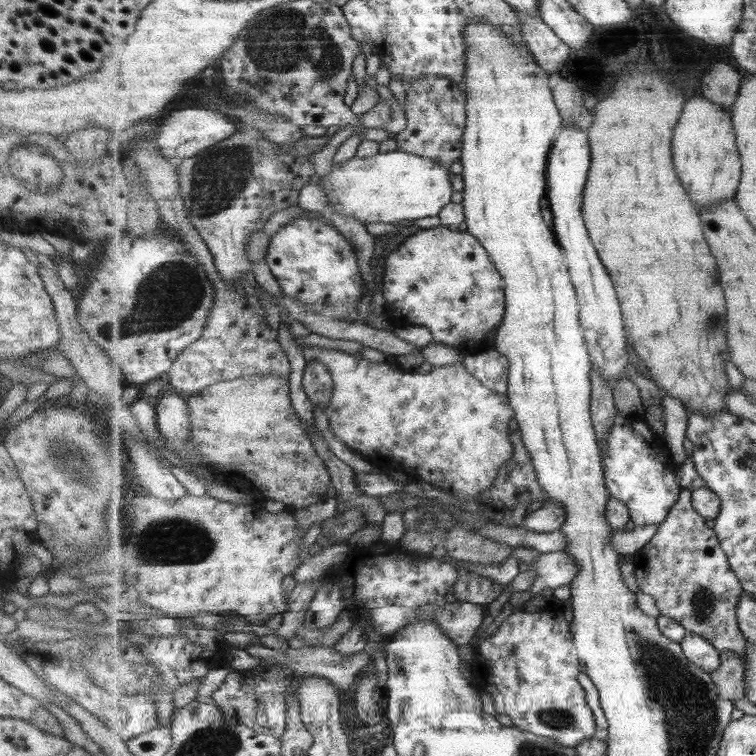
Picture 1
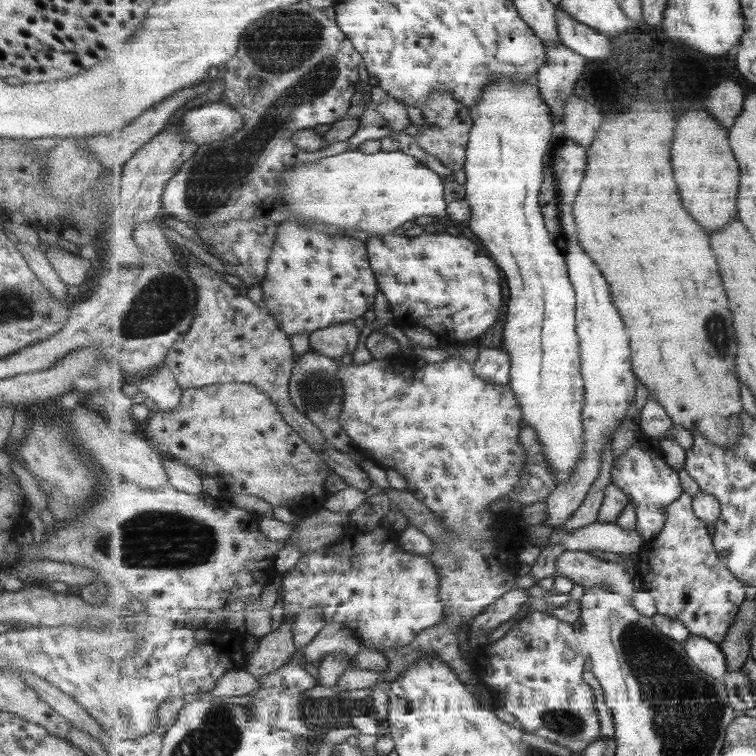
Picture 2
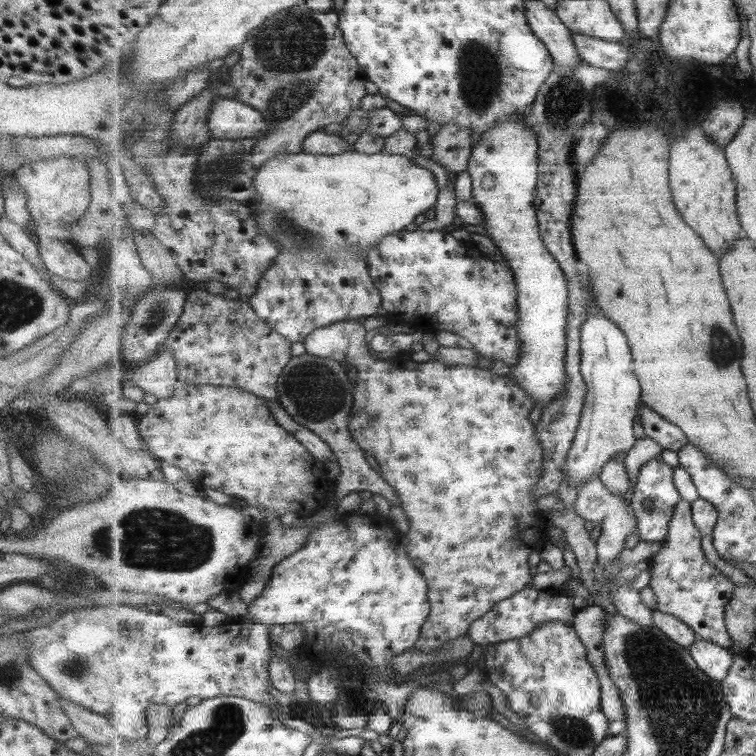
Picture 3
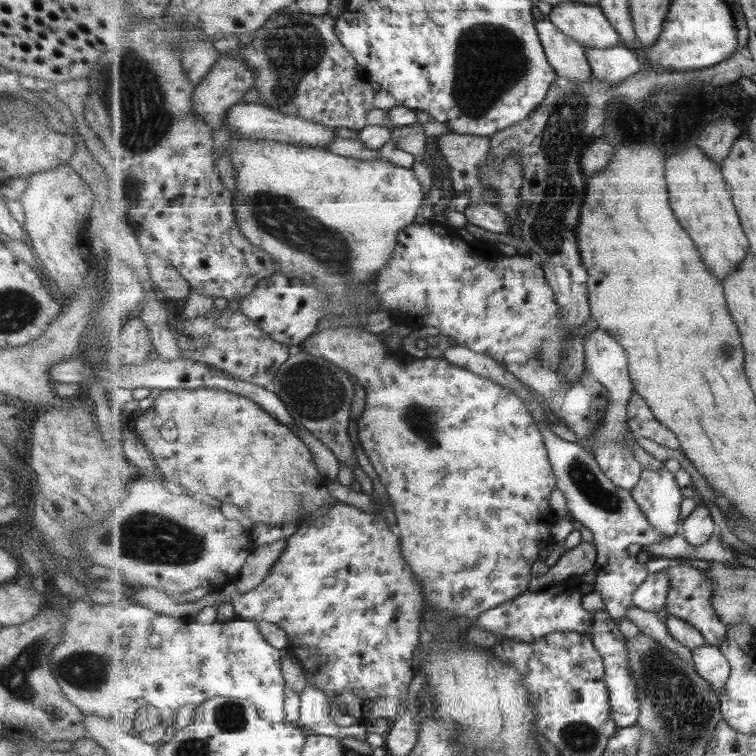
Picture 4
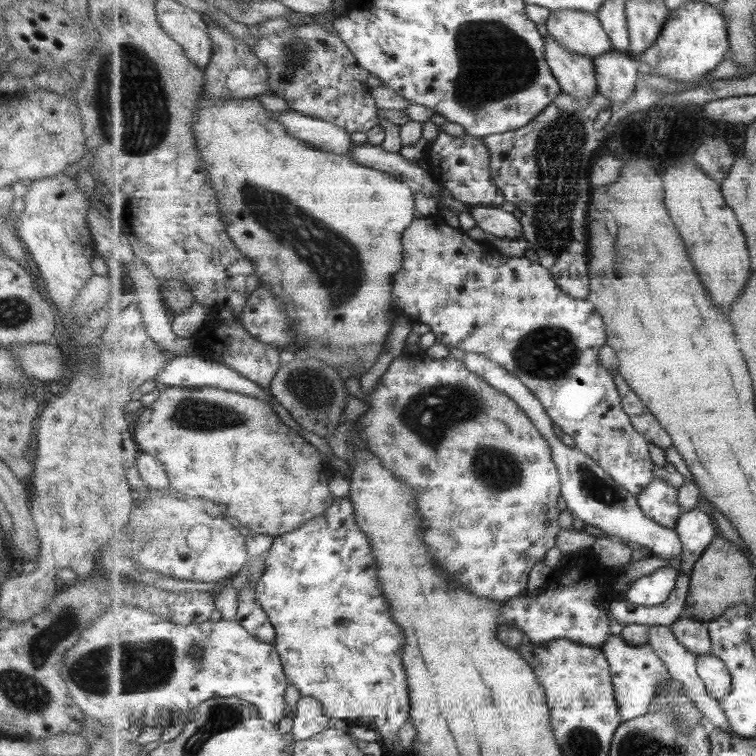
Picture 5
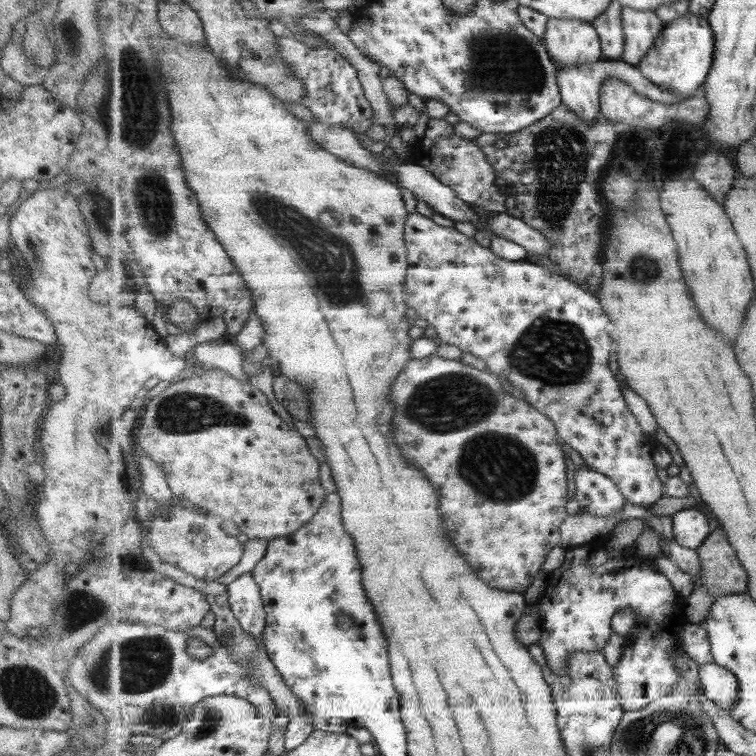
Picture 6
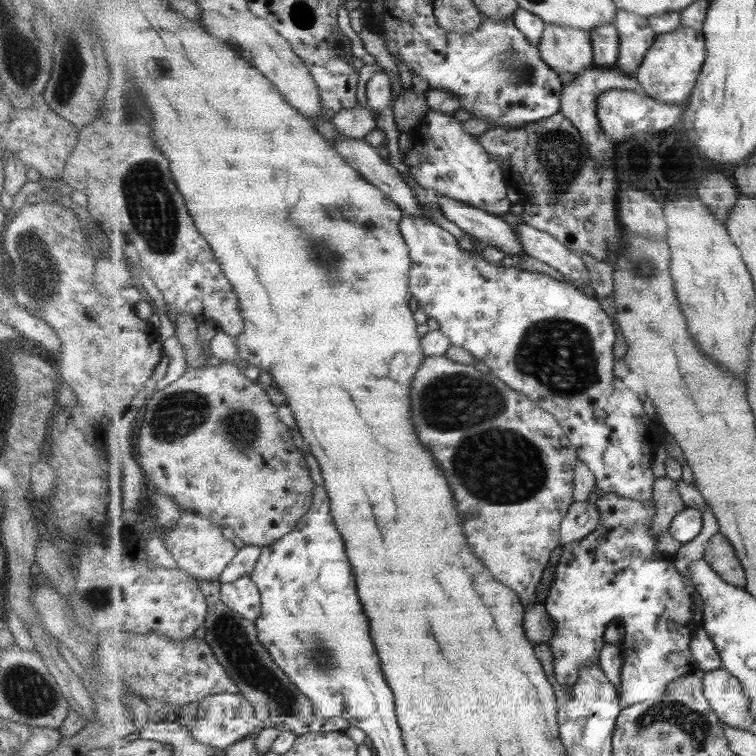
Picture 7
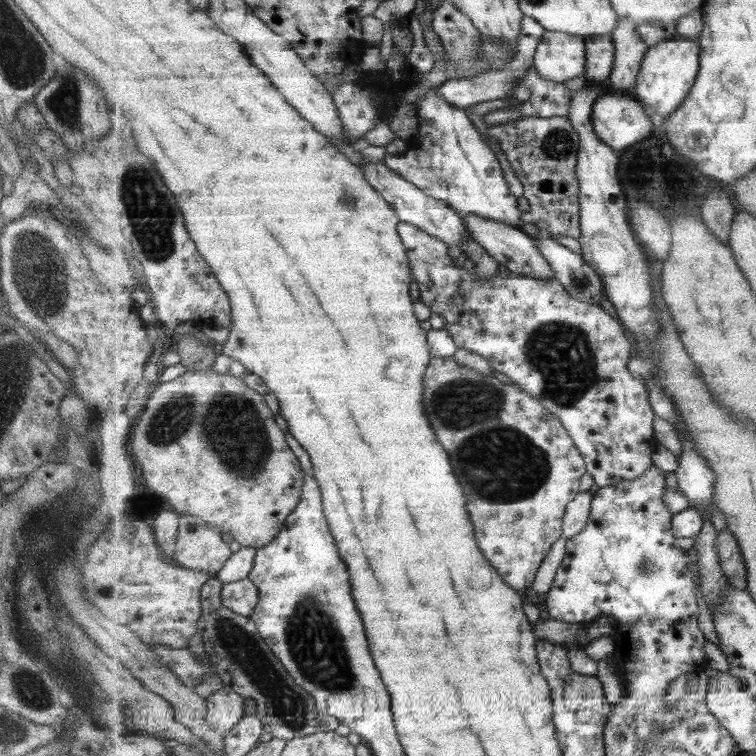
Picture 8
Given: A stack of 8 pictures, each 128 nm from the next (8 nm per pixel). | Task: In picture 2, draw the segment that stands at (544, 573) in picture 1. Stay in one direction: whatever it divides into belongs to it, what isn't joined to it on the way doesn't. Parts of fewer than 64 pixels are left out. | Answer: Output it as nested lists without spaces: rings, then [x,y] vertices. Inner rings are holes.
[[[565,551],[559,555],[556,576],[565,576],[584,588],[595,586],[613,589],[621,595],[635,596],[634,576],[629,576],[622,564],[604,562],[587,551]]]

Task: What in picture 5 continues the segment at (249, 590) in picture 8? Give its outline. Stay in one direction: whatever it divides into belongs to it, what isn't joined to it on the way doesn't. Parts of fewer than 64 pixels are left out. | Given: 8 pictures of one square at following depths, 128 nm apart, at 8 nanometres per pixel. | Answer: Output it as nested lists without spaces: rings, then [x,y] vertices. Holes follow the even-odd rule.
[[[249,582],[239,590],[237,621],[263,642],[275,643],[277,640],[275,625],[263,610],[263,606],[257,602],[257,582]]]

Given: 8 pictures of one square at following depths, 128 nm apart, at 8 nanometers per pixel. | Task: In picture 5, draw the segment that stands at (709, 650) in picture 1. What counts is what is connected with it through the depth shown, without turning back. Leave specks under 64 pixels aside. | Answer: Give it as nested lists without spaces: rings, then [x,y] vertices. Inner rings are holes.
[[[712,652],[698,655],[698,658],[698,673],[705,681],[709,694],[717,700],[729,696],[733,690],[733,678],[726,662]]]

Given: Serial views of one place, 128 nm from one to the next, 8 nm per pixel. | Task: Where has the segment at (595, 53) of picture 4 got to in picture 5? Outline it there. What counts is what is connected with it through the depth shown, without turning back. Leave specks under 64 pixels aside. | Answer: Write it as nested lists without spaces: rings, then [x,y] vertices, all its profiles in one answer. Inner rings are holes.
[[[611,50],[593,58],[597,68],[599,92],[613,103],[629,101],[641,77],[638,59]]]

